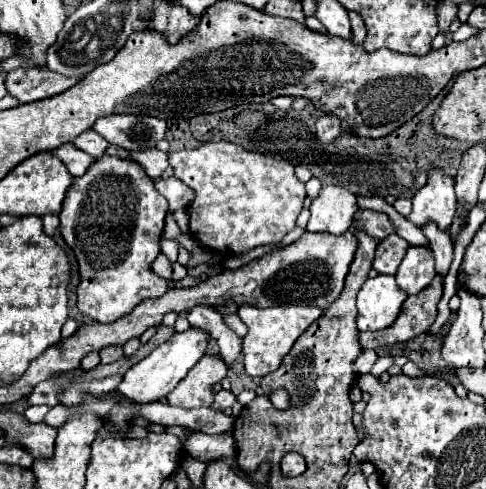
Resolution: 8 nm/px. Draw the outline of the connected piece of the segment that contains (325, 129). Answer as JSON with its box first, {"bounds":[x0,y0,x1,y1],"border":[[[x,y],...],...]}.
{"bounds":[317,114,341,144],"border":[[[323,114],[317,120],[317,138],[323,144],[331,144],[339,134],[341,134],[341,122],[339,122],[339,118],[335,118],[331,114]]]}

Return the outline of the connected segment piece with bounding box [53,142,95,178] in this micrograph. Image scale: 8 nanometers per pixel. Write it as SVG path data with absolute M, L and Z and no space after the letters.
M71 142L59 146L57 150L53 150L53 154L55 154L57 158L61 158L61 162L67 166L67 170L69 170L75 178L77 178L77 176L83 176L83 174L87 172L89 164L95 162L93 156L81 152L81 150L75 148Z

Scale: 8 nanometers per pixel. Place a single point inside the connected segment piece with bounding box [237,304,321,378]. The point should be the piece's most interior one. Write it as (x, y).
(272, 331)

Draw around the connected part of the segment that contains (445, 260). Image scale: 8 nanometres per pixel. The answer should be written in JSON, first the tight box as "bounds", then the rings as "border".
{"bounds":[421,224,453,278],"border":[[[427,224],[421,230],[423,230],[423,234],[427,236],[427,240],[431,244],[431,250],[433,250],[433,256],[435,256],[437,274],[441,274],[445,278],[447,272],[449,272],[451,260],[453,260],[453,240],[449,238],[447,232],[439,232],[439,228],[435,224]]]}

